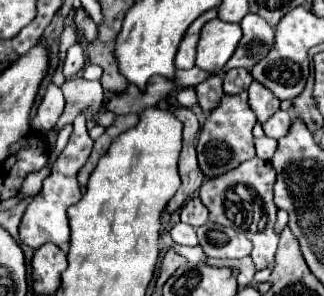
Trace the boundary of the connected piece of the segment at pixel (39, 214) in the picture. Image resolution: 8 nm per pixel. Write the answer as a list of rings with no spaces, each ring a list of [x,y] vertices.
[[[78,114],[72,126],[74,126],[74,132],[72,132],[66,148],[62,150],[62,154],[54,162],[52,172],[44,180],[44,186],[42,186],[40,194],[32,198],[32,202],[28,204],[28,208],[22,216],[20,242],[24,242],[30,248],[40,248],[46,242],[52,242],[52,244],[60,246],[60,244],[66,244],[70,240],[70,226],[68,226],[68,218],[66,218],[66,208],[82,198],[82,192],[80,192],[78,180],[76,180],[76,172],[88,160],[88,154],[92,152],[92,144],[94,144],[94,140],[88,136],[84,114]]]

